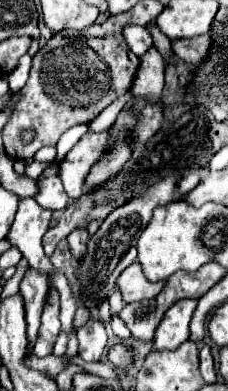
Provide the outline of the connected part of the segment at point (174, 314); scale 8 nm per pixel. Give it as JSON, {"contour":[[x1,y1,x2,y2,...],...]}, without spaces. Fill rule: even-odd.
{"contour":[[182,299,164,313,154,337,154,349,176,349,190,337,190,321,196,305,196,299]]}

